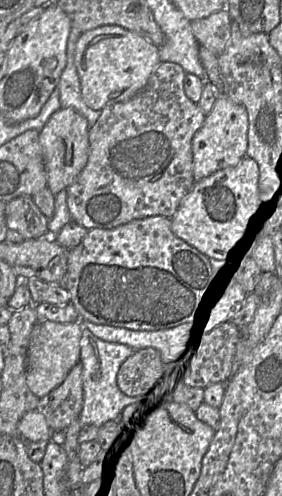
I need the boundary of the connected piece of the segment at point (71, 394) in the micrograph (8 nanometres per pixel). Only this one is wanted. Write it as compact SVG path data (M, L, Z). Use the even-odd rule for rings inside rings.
M79 361L59 386L40 399L36 408L53 432L51 439L61 446L65 430L78 419L83 408L81 375L82 364Z

